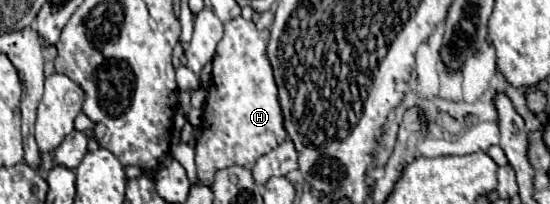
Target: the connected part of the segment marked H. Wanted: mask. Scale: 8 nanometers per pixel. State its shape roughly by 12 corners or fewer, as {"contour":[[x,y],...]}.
{"contour":[[224,26],[196,144],[198,178],[286,140],[268,32]]}

